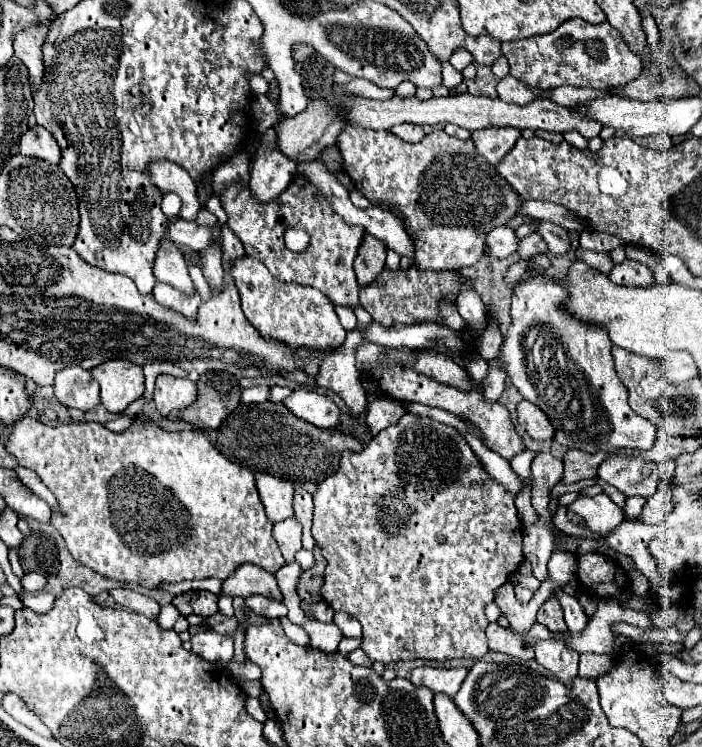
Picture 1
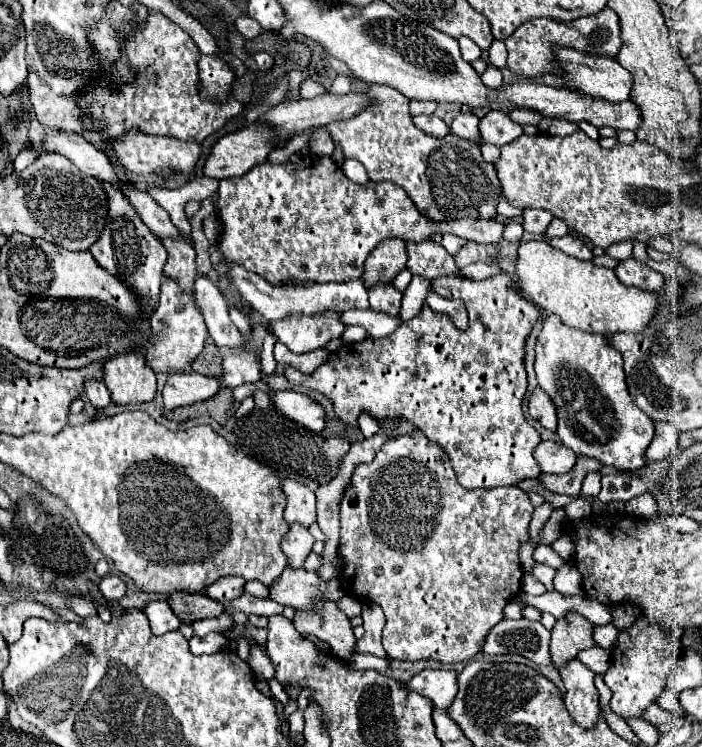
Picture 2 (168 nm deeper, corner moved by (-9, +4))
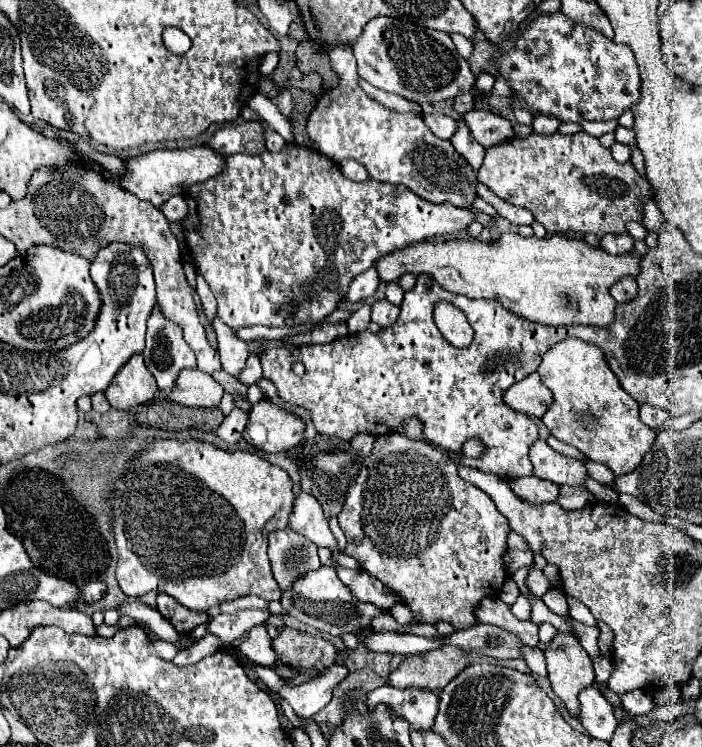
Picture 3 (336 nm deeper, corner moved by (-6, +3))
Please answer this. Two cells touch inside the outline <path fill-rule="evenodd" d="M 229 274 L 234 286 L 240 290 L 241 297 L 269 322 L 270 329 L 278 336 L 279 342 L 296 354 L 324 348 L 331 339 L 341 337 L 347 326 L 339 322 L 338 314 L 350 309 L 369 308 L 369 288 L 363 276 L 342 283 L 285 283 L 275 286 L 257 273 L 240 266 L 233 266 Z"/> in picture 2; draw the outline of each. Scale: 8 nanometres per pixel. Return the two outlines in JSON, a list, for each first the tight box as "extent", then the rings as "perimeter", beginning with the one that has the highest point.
[{"extent":[229,266,369,324],"perimeter":[[[233,266],[229,274],[234,286],[240,290],[241,297],[251,305],[251,308],[259,311],[269,324],[272,321],[290,317],[290,315],[311,318],[313,315],[325,314],[326,311],[340,314],[350,309],[369,308],[369,288],[366,286],[363,276],[342,283],[306,285],[285,283],[275,286],[265,281],[257,273],[247,271],[240,266]]]},{"extent":[270,311,346,354],"perimeter":[[[326,311],[311,318],[290,315],[270,322],[270,329],[290,351],[302,354],[324,348],[331,340],[342,336],[346,325],[339,322],[338,314]]]}]

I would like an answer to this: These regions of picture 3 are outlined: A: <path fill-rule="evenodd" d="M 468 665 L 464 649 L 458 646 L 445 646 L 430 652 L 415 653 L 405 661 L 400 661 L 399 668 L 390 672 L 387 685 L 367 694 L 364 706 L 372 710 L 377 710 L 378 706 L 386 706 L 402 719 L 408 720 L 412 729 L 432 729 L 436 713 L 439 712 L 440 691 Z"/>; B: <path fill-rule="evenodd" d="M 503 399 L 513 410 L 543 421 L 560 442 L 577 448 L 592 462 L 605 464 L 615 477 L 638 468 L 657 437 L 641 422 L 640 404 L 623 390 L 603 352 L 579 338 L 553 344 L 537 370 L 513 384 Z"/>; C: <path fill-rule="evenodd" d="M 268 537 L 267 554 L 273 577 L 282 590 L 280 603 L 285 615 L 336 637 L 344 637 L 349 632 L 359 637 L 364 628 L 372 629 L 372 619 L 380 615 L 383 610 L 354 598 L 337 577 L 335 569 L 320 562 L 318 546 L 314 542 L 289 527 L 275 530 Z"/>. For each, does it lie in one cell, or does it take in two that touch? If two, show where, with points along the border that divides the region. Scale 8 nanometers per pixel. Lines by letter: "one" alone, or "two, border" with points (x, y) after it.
A: two, border (387, 684), (397, 687), (414, 686), (439, 691)
B: two, border (536, 370), (540, 381), (550, 391), (552, 396), (551, 404), (540, 419)
C: two, border (323, 564), (314, 570), (305, 571), (282, 591)

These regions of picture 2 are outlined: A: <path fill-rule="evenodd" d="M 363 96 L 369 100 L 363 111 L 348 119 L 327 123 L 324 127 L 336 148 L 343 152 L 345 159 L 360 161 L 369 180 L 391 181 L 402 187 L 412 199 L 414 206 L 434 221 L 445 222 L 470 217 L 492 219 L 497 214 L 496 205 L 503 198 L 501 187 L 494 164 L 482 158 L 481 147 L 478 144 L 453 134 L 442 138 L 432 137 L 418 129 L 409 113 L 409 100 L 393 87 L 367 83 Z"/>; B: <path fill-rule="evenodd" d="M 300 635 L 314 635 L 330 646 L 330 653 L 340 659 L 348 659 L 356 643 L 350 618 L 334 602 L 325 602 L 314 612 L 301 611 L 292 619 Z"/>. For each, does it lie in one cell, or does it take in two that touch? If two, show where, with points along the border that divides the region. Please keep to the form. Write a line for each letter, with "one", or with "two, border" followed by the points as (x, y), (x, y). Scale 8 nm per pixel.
A: one
B: one

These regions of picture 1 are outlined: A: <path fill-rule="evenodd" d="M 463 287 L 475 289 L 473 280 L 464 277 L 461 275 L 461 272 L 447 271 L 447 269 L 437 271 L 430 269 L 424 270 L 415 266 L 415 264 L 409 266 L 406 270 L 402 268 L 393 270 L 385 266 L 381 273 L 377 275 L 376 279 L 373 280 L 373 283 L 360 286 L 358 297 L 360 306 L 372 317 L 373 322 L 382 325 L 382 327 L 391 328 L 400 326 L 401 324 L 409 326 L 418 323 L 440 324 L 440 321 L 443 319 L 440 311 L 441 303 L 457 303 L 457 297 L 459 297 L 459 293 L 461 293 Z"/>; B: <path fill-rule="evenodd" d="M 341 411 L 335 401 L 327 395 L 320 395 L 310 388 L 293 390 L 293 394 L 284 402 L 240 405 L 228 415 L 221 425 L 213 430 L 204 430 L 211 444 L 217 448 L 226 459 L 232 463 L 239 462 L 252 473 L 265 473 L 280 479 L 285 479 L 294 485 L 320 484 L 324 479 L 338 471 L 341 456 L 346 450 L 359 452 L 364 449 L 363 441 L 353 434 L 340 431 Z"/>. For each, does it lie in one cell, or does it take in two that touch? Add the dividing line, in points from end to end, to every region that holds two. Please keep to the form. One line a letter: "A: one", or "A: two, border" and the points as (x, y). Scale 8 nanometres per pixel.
A: one
B: two, border (284, 402), (299, 418), (303, 418), (319, 427), (337, 428)

